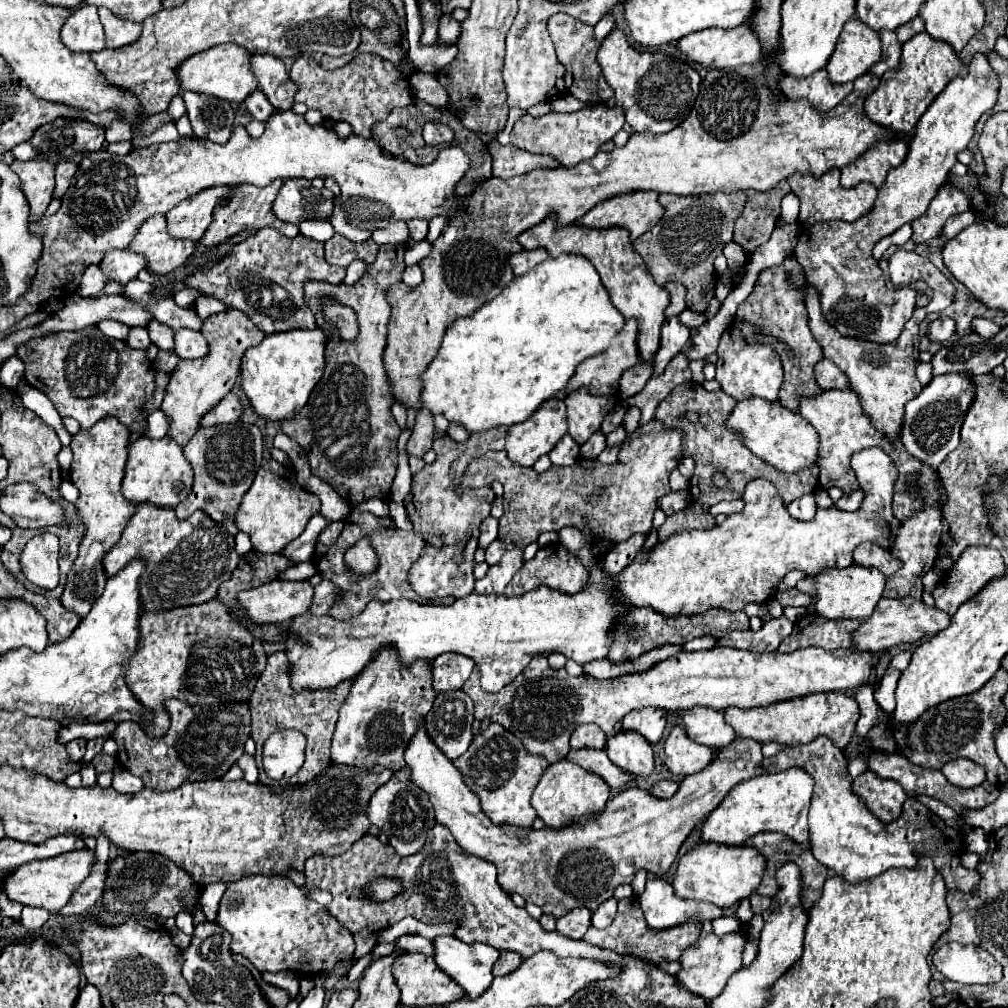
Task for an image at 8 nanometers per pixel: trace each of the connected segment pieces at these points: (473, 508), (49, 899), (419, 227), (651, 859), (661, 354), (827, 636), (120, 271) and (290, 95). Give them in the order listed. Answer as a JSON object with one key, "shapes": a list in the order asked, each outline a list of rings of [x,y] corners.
{"shapes":[[[[500,425],[496,429],[488,429],[484,433],[470,433],[468,441],[456,443],[448,435],[438,435],[434,439],[432,449],[436,451],[436,461],[426,465],[412,477],[410,493],[404,499],[404,507],[408,511],[414,529],[420,533],[434,533],[442,537],[444,549],[434,549],[432,545],[424,547],[424,557],[416,561],[410,573],[412,589],[424,599],[438,597],[466,597],[466,593],[474,591],[474,551],[478,549],[478,527],[490,515],[490,507],[496,495],[480,495],[484,489],[474,489],[474,495],[458,495],[458,481],[468,467],[468,463],[490,449],[504,449],[506,427]]],[[[82,849],[82,851],[72,851],[66,853],[64,857],[52,857],[52,859],[42,859],[42,861],[32,861],[16,867],[10,875],[2,879],[2,891],[10,901],[16,901],[20,905],[30,905],[30,907],[42,907],[50,913],[58,913],[62,909],[76,887],[88,877],[92,867],[92,851]]],[[[410,221],[410,237],[414,241],[422,241],[428,233],[428,223],[426,221]]],[[[424,721],[410,739],[404,759],[410,767],[410,779],[428,793],[436,823],[448,827],[462,849],[496,865],[502,891],[508,895],[522,895],[526,901],[536,903],[544,913],[556,919],[574,907],[588,907],[594,911],[614,895],[618,885],[632,883],[638,869],[646,869],[658,877],[668,873],[678,857],[682,841],[696,823],[716,809],[734,785],[764,773],[760,769],[764,759],[760,743],[738,737],[728,747],[720,749],[718,759],[714,759],[704,771],[686,777],[670,801],[654,799],[648,791],[630,787],[614,795],[600,813],[580,817],[564,829],[524,829],[492,825],[492,821],[484,817],[480,799],[464,785],[460,771],[430,739]]],[[[672,317],[672,319],[666,319],[664,325],[662,325],[662,341],[660,341],[660,349],[654,357],[656,361],[656,369],[654,369],[654,375],[660,375],[664,371],[664,365],[674,357],[678,355],[680,351],[684,351],[684,347],[688,345],[690,341],[690,329],[686,325],[680,323],[678,317]]],[[[806,613],[796,621],[796,629],[788,635],[778,651],[792,653],[802,647],[822,649],[850,649],[854,645],[852,633],[860,627],[856,619],[826,619],[816,613]]],[[[112,249],[100,263],[100,269],[120,285],[126,285],[128,281],[136,279],[144,267],[146,267],[144,255],[130,249]]],[[[254,55],[252,69],[256,69],[258,89],[278,111],[288,111],[294,105],[296,83],[286,73],[282,59],[272,55]]]]}

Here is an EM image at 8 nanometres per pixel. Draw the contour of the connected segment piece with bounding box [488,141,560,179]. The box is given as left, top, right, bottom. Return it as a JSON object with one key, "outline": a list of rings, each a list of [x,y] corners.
{"outline":[[[492,141],[488,145],[488,151],[492,156],[493,177],[510,179],[514,175],[522,175],[532,169],[554,169],[560,167],[559,162],[547,155],[536,155],[518,149],[514,145],[500,145],[498,141]]]}

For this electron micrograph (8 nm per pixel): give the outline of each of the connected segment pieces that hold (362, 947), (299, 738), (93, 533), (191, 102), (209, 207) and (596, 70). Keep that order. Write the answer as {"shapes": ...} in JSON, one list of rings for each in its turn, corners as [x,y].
{"shapes":[[[[362,929],[354,935],[354,941],[356,941],[356,959],[362,957],[362,955],[368,955],[374,951],[376,947],[376,933],[370,931],[370,929]]],[[[296,730],[278,731],[264,743],[264,771],[270,779],[282,781],[296,775],[304,763],[306,737]]],[[[104,417],[100,419],[94,427],[88,431],[80,431],[72,439],[72,483],[80,489],[80,499],[76,501],[80,519],[86,523],[86,537],[82,539],[80,545],[80,557],[76,559],[68,583],[64,589],[62,605],[70,611],[74,611],[78,617],[84,617],[94,601],[100,597],[106,585],[106,573],[102,569],[102,557],[112,549],[114,543],[120,541],[120,535],[130,521],[132,513],[136,511],[136,505],[128,499],[124,499],[120,487],[122,487],[122,477],[124,477],[124,467],[128,459],[128,445],[132,439],[132,431],[116,417]]],[[[184,91],[182,99],[188,109],[194,137],[214,143],[226,143],[230,139],[236,113],[228,101],[196,91]]],[[[210,187],[176,205],[166,215],[170,235],[176,239],[200,241],[200,237],[212,223],[214,209],[220,205],[220,201],[226,201],[228,195],[230,195],[230,187]]],[[[558,13],[548,19],[548,29],[550,29],[550,37],[556,45],[558,59],[566,67],[566,91],[586,105],[596,105],[596,103],[604,103],[604,101],[612,99],[614,91],[606,83],[606,79],[602,79],[602,69],[596,63],[596,53],[598,53],[600,43],[594,41],[594,27],[574,19],[570,15]]]]}

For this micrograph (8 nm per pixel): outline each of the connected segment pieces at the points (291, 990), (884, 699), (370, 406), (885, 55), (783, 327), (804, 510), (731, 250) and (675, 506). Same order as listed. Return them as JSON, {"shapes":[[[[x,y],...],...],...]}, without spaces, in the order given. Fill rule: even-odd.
{"shapes":[[[[264,973],[262,979],[268,985],[274,985],[274,987],[280,987],[280,989],[288,991],[290,1001],[296,999],[296,995],[298,995],[298,981],[300,981],[296,973]]],[[[888,669],[886,675],[884,675],[884,681],[882,681],[880,687],[878,687],[878,691],[874,691],[876,703],[878,703],[886,713],[892,713],[892,709],[896,707],[896,703],[894,703],[894,689],[896,689],[898,677],[900,677],[900,671],[898,671],[898,669]]],[[[382,245],[376,261],[366,267],[362,279],[354,285],[328,285],[318,281],[308,281],[304,285],[306,303],[314,311],[318,327],[332,329],[322,313],[320,297],[334,297],[336,303],[354,309],[360,331],[356,339],[348,343],[338,331],[332,331],[332,339],[326,349],[324,377],[318,381],[304,409],[296,417],[284,419],[280,427],[308,453],[312,475],[326,481],[350,505],[368,501],[372,497],[382,501],[390,499],[390,487],[396,475],[396,441],[400,427],[392,415],[394,397],[386,379],[382,351],[386,347],[386,325],[390,319],[386,293],[392,285],[402,281],[402,273],[406,269],[404,253],[406,245]]],[[[882,29],[880,31],[882,37],[882,61],[878,61],[870,71],[876,73],[878,77],[882,77],[886,71],[894,69],[900,63],[900,55],[902,55],[902,43],[898,41],[894,31]]],[[[794,255],[786,257],[784,263],[764,269],[758,275],[758,281],[754,285],[754,291],[748,295],[748,299],[738,307],[732,325],[740,327],[746,341],[754,343],[768,343],[772,341],[782,345],[780,357],[784,363],[784,383],[780,389],[780,403],[790,409],[798,411],[800,397],[814,397],[822,393],[820,387],[816,387],[814,379],[814,365],[822,359],[822,347],[814,339],[810,327],[808,327],[808,311],[804,305],[804,271],[802,265],[796,261]]],[[[804,495],[796,501],[792,501],[792,505],[788,505],[788,511],[794,519],[800,519],[800,521],[810,521],[814,515],[816,515],[816,501],[814,501],[814,495]]],[[[733,241],[725,245],[723,255],[728,261],[728,267],[734,271],[738,271],[738,269],[744,267],[749,261],[749,258],[746,253],[744,253],[744,250],[742,250],[742,247]]],[[[668,493],[658,499],[658,509],[662,509],[666,515],[674,515],[688,505],[688,497],[684,493]]]]}

